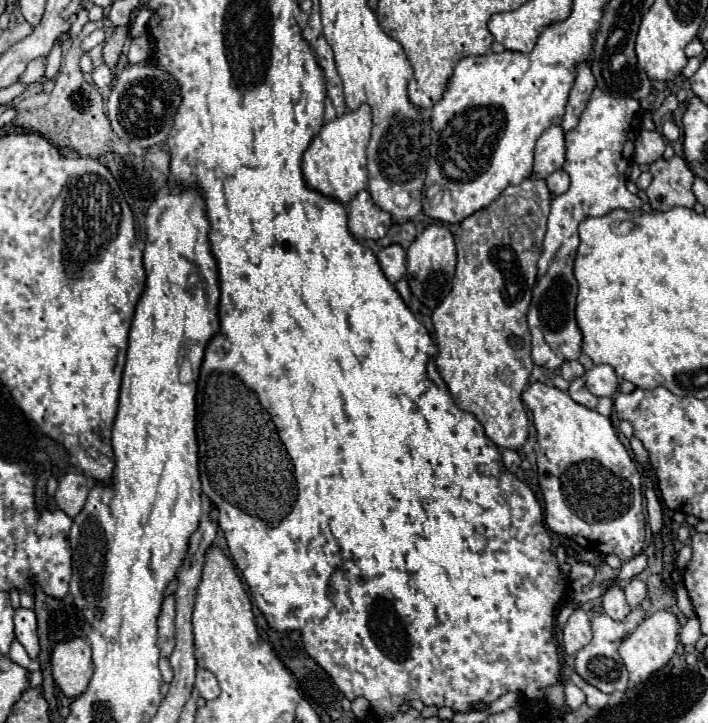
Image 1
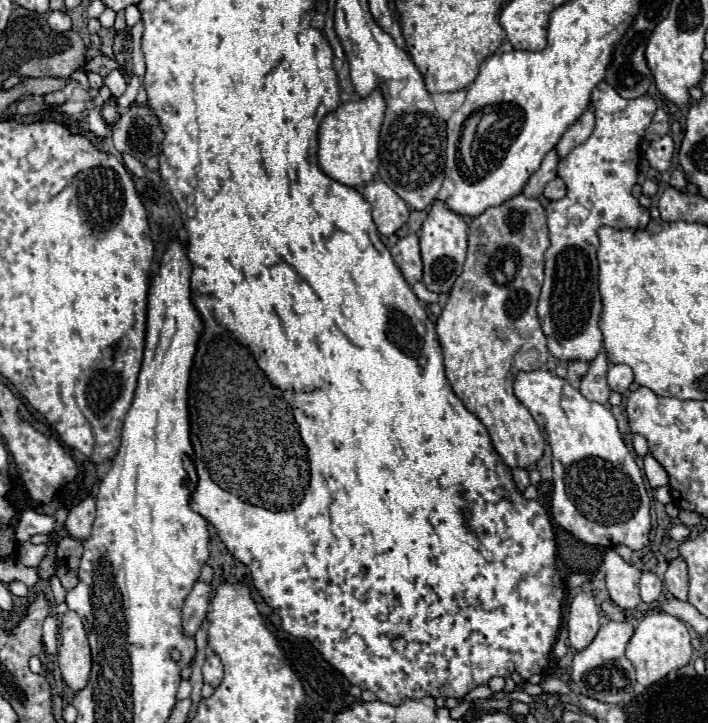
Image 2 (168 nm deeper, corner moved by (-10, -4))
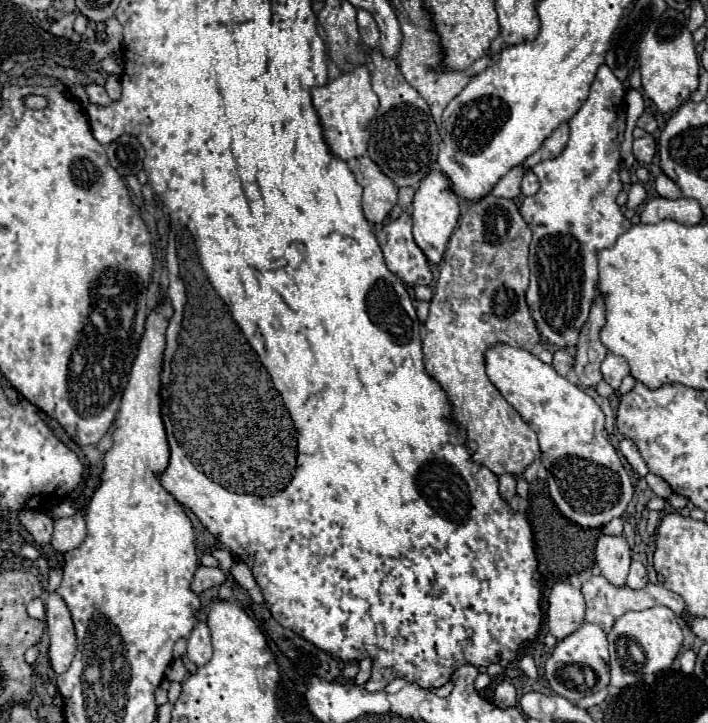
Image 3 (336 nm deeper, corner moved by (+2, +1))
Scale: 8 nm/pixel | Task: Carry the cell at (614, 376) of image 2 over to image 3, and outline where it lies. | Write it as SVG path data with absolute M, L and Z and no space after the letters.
M608 353L606 359L602 361L602 375L604 375L604 381L606 381L608 385L612 385L616 391L618 391L622 379L624 379L628 373L630 373L630 367L628 367L626 359L620 357L620 355Z

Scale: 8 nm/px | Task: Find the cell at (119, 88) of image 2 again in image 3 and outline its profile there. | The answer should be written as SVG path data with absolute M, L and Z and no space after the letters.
M108 75L108 81L106 81L106 91L108 91L108 97L112 101L120 99L120 77L118 75Z

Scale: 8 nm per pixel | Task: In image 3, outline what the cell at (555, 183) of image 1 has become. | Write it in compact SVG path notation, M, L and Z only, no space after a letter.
M528 171L528 173L522 177L522 185L520 185L520 189L522 189L522 195L536 195L536 191L540 189L538 177L536 177L532 171Z

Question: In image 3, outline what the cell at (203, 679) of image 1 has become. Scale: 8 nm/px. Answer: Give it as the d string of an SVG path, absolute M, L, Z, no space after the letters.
M204 621L196 623L188 637L188 655L192 663L196 665L206 665L212 657L212 645L210 645L210 629Z

